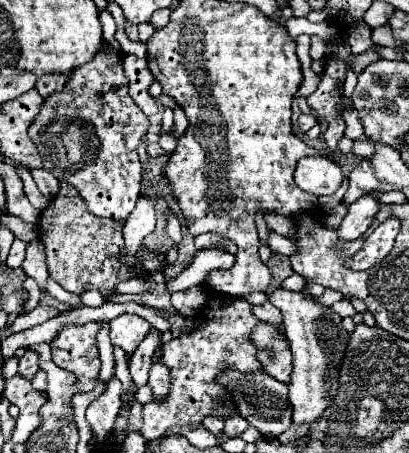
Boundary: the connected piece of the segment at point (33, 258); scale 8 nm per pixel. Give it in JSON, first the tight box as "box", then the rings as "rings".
{"box":[22,240,48,288],"rings":[[[40,240],[28,242],[28,252],[26,252],[26,260],[22,264],[22,270],[26,276],[34,278],[40,288],[44,288],[44,284],[48,280],[48,266],[46,266],[44,244]]]}

